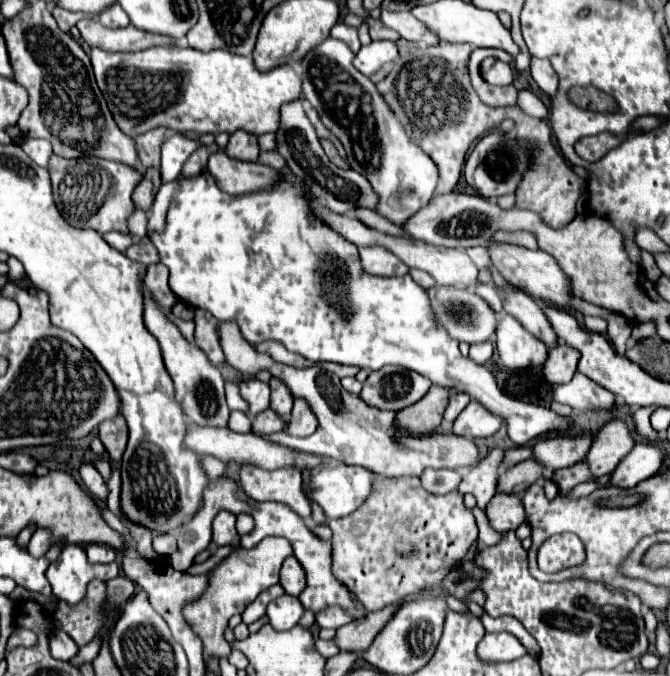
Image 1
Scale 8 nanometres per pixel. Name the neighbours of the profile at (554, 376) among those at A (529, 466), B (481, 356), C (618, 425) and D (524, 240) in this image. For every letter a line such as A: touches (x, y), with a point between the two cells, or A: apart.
A: apart
B: apart
C: apart
D: apart

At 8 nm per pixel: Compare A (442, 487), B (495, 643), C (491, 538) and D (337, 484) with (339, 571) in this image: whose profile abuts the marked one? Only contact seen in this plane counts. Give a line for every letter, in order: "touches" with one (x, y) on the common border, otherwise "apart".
A: touches (432, 492)
B: apart
C: touches (476, 525)
D: touches (361, 505)

